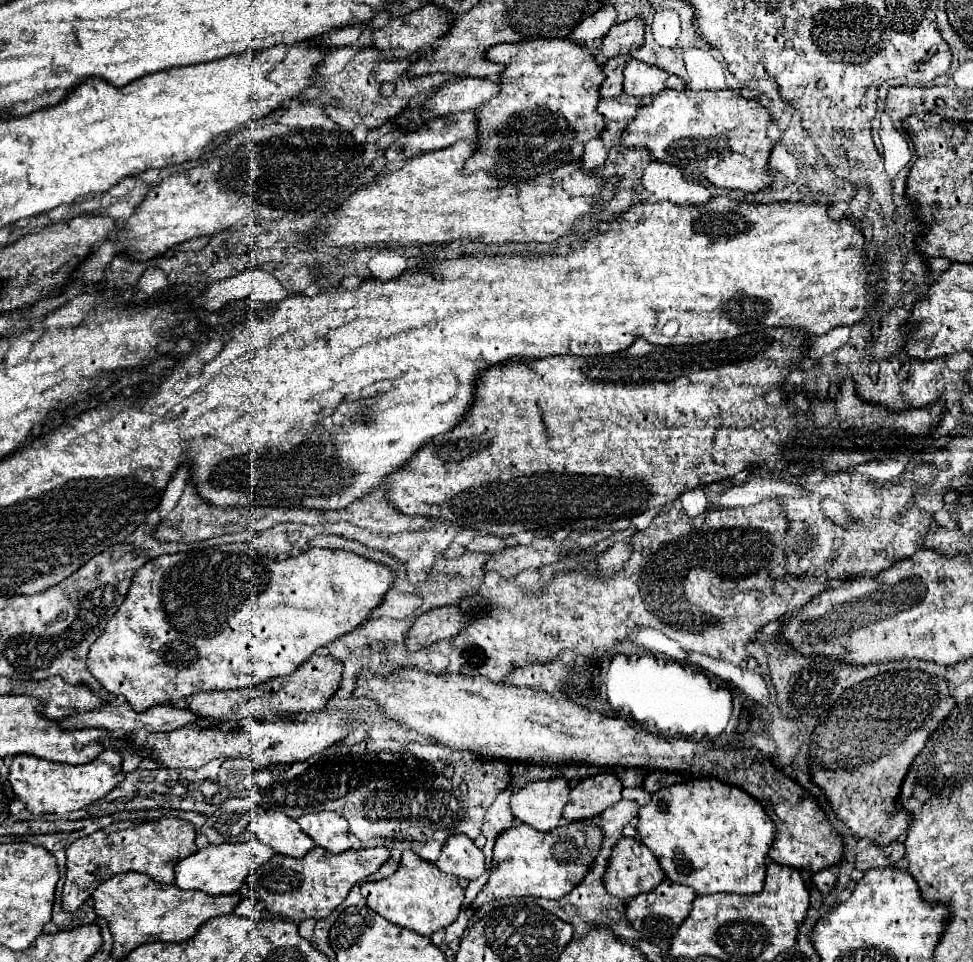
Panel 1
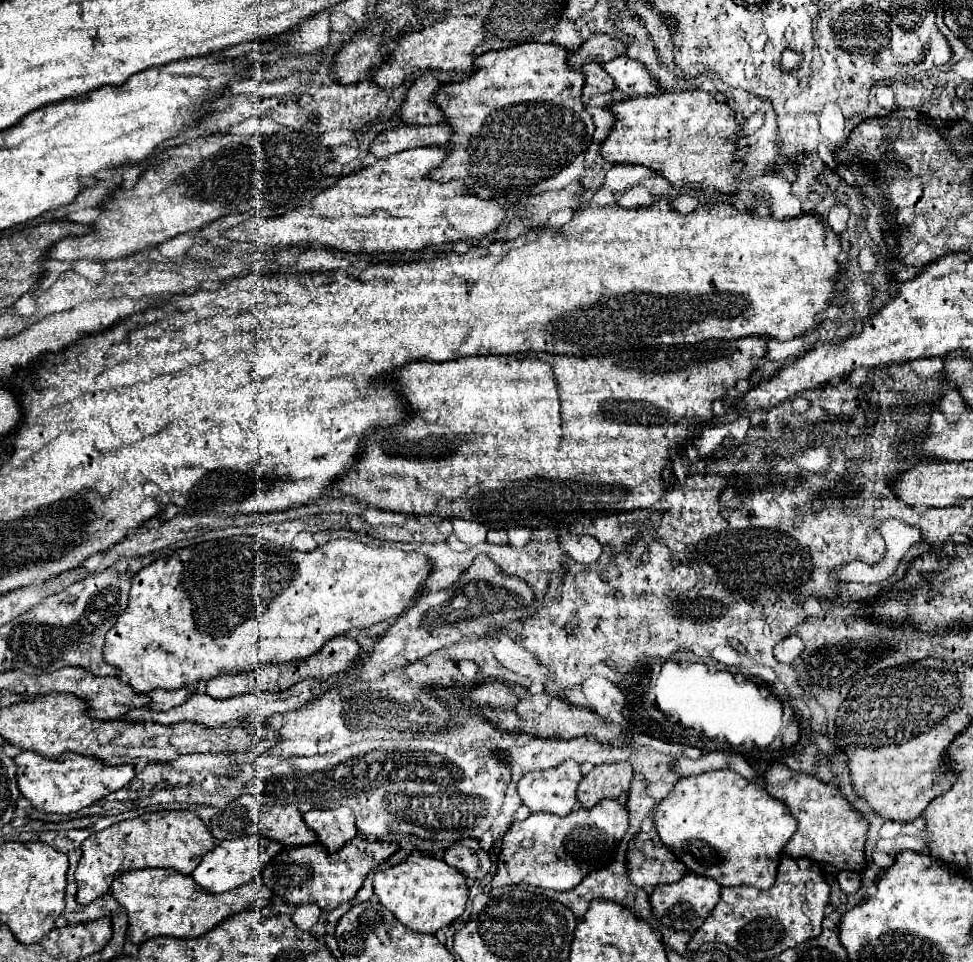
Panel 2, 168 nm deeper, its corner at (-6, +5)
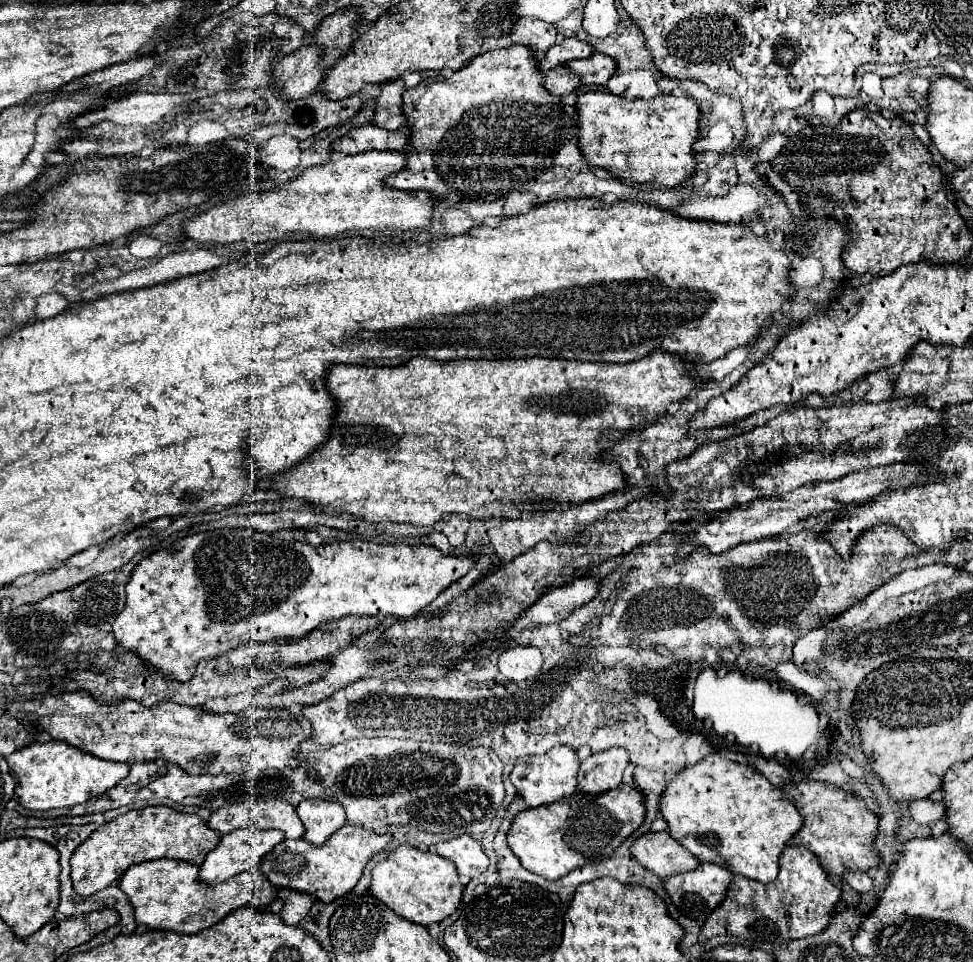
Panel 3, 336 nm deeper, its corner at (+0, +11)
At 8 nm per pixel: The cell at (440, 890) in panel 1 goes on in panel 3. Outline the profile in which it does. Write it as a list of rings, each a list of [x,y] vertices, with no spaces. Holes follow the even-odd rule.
[[[397,847],[391,851],[381,863],[373,867],[371,877],[371,893],[379,901],[383,901],[403,919],[421,925],[437,923],[449,917],[457,909],[463,893],[457,869],[445,857],[429,855],[413,847]]]

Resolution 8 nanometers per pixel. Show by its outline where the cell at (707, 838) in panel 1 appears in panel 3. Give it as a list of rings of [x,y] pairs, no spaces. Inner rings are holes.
[[[717,753],[675,775],[675,779],[661,795],[659,811],[667,821],[667,831],[671,833],[671,837],[687,851],[691,851],[701,863],[725,865],[733,875],[741,875],[759,883],[769,883],[777,877],[779,855],[785,849],[787,841],[803,825],[799,811],[783,795],[781,789],[773,787],[761,773],[753,771],[749,765],[725,759]]]

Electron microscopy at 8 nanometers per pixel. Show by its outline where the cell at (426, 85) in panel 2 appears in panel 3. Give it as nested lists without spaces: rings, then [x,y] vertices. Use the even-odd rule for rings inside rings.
[[[401,77],[381,87],[381,95],[377,99],[377,109],[375,109],[375,119],[373,119],[375,125],[389,131],[407,129],[407,119],[401,109],[403,93],[405,93],[405,83]]]

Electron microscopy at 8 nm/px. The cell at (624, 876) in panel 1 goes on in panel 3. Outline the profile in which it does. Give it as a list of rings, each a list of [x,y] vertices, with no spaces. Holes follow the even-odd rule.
[[[667,831],[661,833],[645,833],[641,835],[633,847],[631,847],[633,857],[651,873],[667,879],[677,873],[691,871],[699,865],[699,861],[673,837],[669,837]]]

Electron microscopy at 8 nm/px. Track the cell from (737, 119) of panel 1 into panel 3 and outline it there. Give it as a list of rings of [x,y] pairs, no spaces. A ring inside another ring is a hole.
[[[591,91],[577,97],[579,107],[579,149],[587,157],[587,163],[613,171],[613,175],[625,183],[651,183],[661,189],[681,187],[695,175],[695,167],[701,155],[693,153],[695,139],[699,139],[701,113],[691,95],[657,95],[653,99],[627,99],[609,91]]]

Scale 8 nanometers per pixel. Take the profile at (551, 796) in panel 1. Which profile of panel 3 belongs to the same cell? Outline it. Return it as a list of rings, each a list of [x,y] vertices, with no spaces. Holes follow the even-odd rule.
[[[557,745],[545,755],[517,759],[515,769],[509,779],[515,785],[515,789],[519,791],[519,795],[525,799],[527,807],[539,807],[539,805],[549,805],[565,797],[571,797],[577,789],[577,769],[579,769],[579,759],[575,751],[567,745],[563,747]]]

